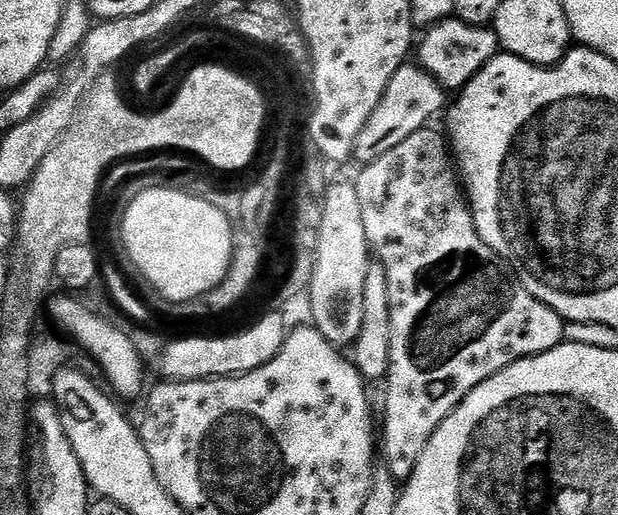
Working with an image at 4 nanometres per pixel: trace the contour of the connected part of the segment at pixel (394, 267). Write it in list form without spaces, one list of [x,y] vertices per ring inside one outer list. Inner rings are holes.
[[[433,127],[415,131],[415,135],[403,139],[403,143],[399,143],[399,147],[387,151],[387,155],[379,155],[379,159],[364,166],[360,172],[361,174],[355,178],[352,184],[355,187],[355,195],[359,197],[359,215],[363,217],[363,231],[369,240],[372,256],[376,258],[385,273],[385,286],[391,313],[389,375],[383,385],[385,388],[385,426],[381,431],[379,429],[379,457],[380,460],[381,457],[385,460],[384,468],[391,474],[394,482],[404,483],[415,471],[415,467],[419,463],[419,455],[423,455],[431,435],[435,435],[435,431],[441,426],[443,419],[447,419],[447,415],[451,415],[451,411],[455,411],[459,407],[459,403],[468,393],[475,391],[475,387],[479,387],[479,383],[491,379],[491,375],[503,371],[511,363],[546,353],[556,345],[562,344],[565,341],[566,322],[554,309],[547,307],[542,301],[535,300],[502,268],[493,249],[487,247],[487,243],[483,243],[473,222],[473,212],[469,209],[469,202],[463,192],[463,185],[459,180],[459,173],[455,168],[449,142],[444,132],[436,133]]]

